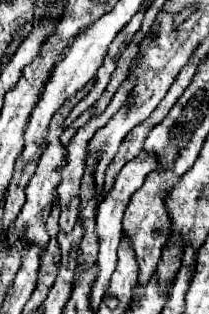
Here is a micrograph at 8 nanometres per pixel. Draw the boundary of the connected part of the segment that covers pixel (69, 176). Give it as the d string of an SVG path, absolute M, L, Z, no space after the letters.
M131 73L129 75L129 79L117 89L117 93L113 95L113 99L111 99L111 103L107 105L107 109L99 115L99 117L91 117L75 135L73 135L73 139L69 141L69 145L67 145L67 149L69 149L69 161L67 161L67 165L65 165L65 169L61 169L61 183L57 185L57 189L55 189L55 197L57 197L57 201L59 201L59 205L61 205L61 217L59 217L59 225L61 225L61 229L65 231L65 233L69 233L71 229L73 229L73 225L75 225L75 221L77 221L77 217L79 217L79 203L81 203L81 177L83 177L83 171L85 171L85 155L87 155L87 145L89 145L89 141L93 139L93 135L101 129L101 127L105 127L107 123L109 123L109 119L125 105L125 101L127 101L127 97L129 97L129 93L133 91L133 87L135 87L135 83L137 83L137 75L135 73Z

